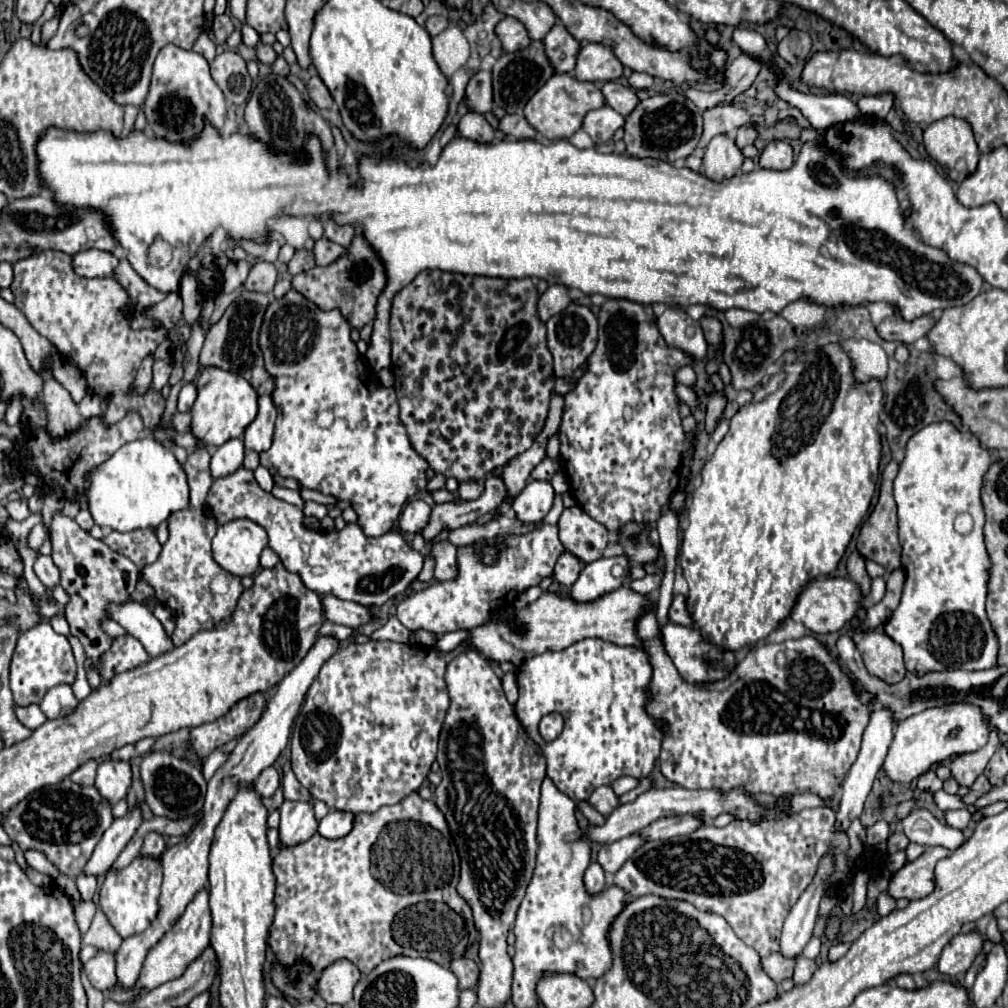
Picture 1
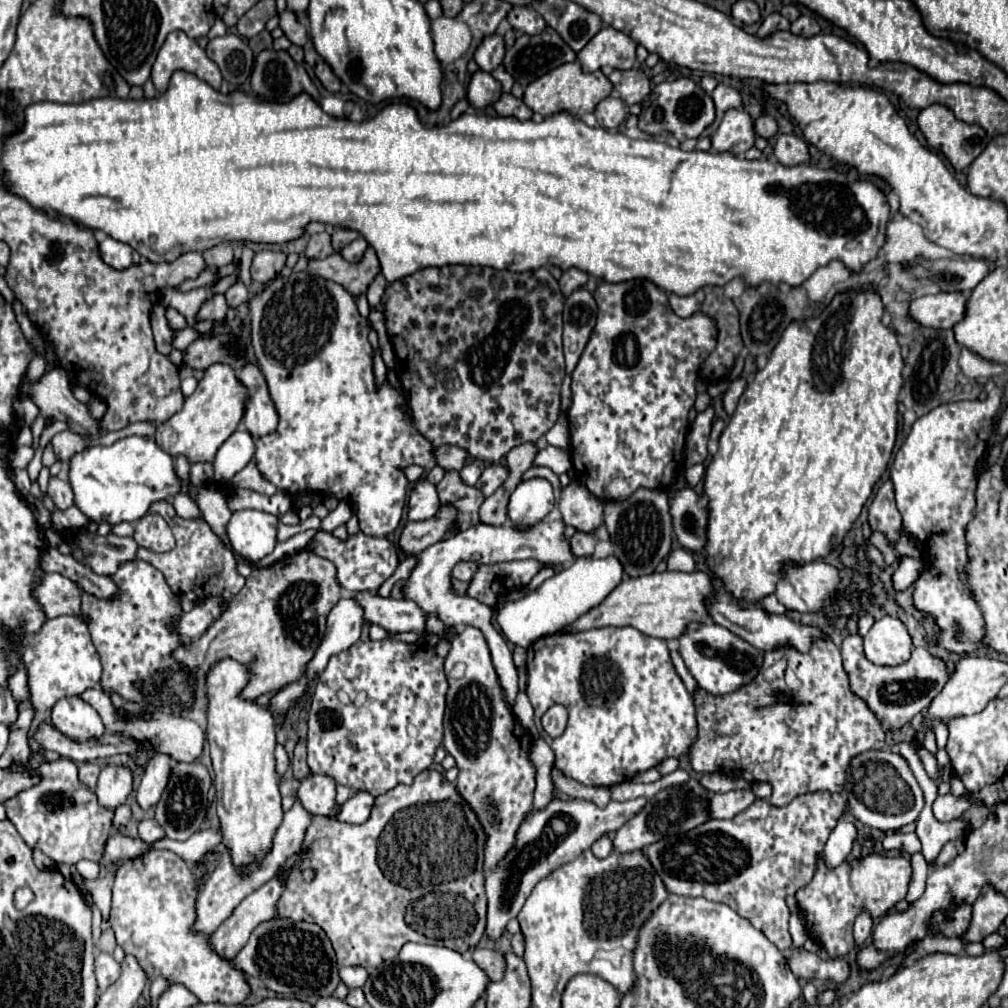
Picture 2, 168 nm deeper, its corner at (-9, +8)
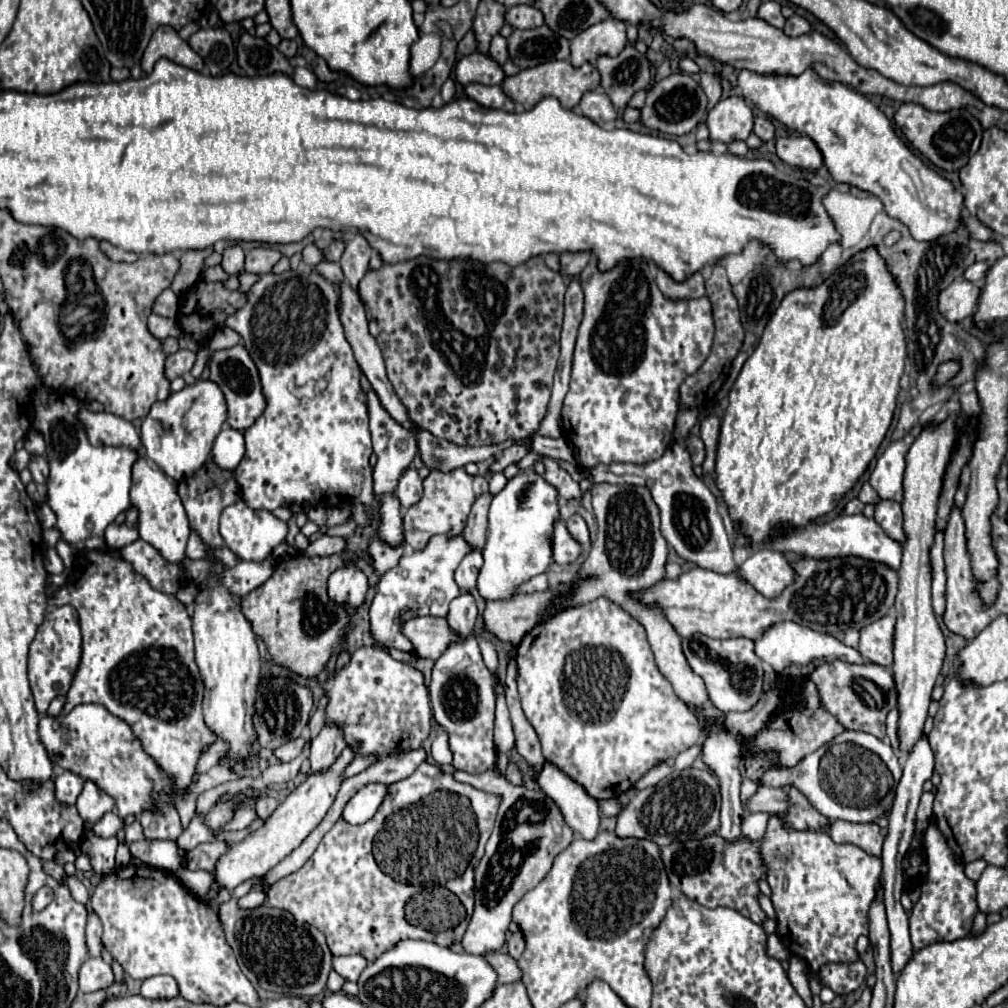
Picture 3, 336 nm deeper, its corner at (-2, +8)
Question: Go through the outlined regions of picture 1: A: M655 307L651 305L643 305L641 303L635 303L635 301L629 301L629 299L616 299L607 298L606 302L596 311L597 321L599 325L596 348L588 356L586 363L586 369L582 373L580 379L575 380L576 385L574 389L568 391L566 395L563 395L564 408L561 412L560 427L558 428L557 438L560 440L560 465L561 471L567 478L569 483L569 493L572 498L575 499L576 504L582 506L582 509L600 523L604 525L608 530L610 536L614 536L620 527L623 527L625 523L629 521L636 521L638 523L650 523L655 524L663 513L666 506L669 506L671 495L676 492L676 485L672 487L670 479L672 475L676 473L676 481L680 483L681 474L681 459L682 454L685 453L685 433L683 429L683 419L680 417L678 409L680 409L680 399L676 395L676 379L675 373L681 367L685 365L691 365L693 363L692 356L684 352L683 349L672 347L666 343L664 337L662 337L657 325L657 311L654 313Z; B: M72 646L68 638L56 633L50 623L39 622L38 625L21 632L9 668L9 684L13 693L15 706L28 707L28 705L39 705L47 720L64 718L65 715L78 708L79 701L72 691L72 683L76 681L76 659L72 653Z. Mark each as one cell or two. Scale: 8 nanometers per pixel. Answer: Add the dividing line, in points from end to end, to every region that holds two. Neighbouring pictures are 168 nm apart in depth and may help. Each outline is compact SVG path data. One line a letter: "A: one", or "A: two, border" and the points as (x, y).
A: one
B: two, border (71, 686), (65, 683), (53, 686), (43, 696), (39, 704)

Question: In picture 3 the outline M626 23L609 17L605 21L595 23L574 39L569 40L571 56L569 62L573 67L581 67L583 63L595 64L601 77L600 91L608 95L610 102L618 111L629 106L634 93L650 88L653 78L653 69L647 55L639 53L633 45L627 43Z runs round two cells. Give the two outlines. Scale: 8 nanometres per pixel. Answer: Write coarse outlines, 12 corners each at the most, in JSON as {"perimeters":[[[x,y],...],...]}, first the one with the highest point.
{"perimeters":[[[609,17],[569,40],[571,65],[614,57],[626,23]],[[633,45],[595,61],[618,111],[650,88],[653,69]]]}

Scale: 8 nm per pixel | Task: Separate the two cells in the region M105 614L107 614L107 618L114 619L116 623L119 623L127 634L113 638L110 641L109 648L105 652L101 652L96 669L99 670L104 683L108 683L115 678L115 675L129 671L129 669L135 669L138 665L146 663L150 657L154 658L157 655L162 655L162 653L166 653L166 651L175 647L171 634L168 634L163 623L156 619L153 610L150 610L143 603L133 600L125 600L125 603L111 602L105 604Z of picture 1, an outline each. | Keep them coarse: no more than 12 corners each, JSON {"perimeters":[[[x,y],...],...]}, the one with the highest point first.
{"perimeters":[[[133,600],[105,604],[107,618],[151,658],[175,647],[153,610]],[[130,634],[116,636],[101,652],[104,683],[150,658]]]}

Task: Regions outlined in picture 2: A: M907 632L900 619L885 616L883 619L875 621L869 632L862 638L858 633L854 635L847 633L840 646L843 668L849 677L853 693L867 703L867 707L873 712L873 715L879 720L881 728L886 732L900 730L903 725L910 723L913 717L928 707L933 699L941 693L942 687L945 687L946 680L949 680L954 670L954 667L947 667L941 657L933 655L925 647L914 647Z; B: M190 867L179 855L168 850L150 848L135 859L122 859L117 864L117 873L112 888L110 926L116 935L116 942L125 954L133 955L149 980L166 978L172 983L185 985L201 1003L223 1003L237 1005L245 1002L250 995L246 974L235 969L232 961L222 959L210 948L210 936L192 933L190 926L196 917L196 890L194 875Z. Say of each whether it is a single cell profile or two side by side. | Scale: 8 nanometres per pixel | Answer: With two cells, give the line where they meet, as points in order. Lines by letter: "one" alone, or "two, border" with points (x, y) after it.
A: two, border (862, 637), (864, 654), (874, 664), (879, 665), (905, 662), (914, 647)
B: one

